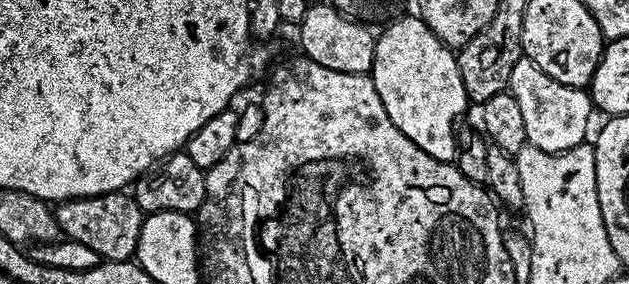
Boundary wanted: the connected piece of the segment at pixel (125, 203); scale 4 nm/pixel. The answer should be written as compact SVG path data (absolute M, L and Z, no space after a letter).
M127 191L76 197L73 201L62 202L55 209L60 234L64 238L72 237L77 244L92 249L99 256L96 258L103 261L129 261L134 258L144 216L134 196Z

